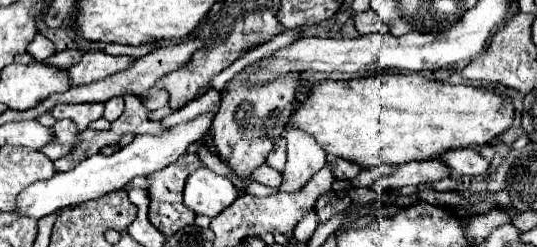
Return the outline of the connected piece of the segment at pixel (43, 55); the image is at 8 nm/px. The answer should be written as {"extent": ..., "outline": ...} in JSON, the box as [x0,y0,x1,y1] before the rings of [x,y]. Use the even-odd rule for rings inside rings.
{"extent":[27,35,55,61],"outline":[[[37,35],[37,39],[33,41],[33,45],[29,45],[27,53],[31,53],[31,55],[33,55],[37,61],[45,61],[47,57],[55,55],[55,45],[53,45],[53,43],[51,43],[47,37]]]}

